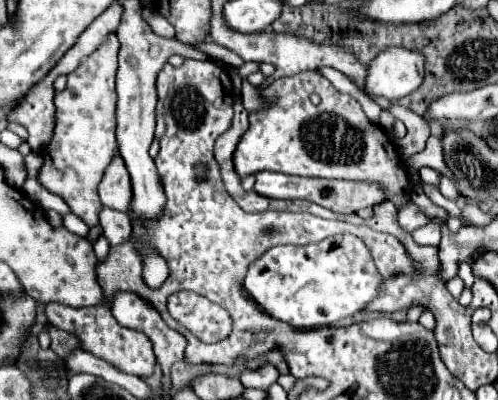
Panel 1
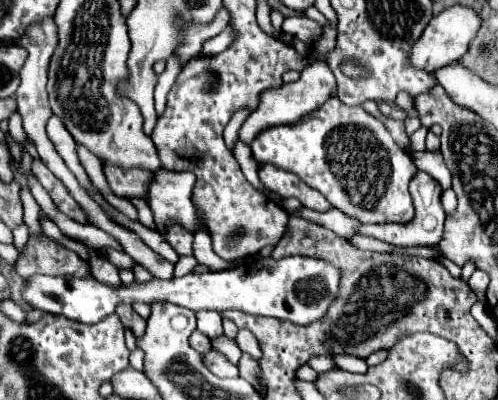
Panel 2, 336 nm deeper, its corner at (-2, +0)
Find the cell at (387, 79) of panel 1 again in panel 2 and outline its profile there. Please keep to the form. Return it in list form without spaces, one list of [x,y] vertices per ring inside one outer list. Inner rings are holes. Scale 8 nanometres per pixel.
[[[460,5],[444,9],[438,17],[434,17],[426,25],[420,39],[416,39],[416,43],[412,43],[412,51],[408,53],[412,67],[420,67],[420,69],[428,71],[430,75],[434,75],[440,67],[446,67],[448,63],[456,63],[466,53],[478,27],[480,27],[480,17],[472,9],[460,7]]]

